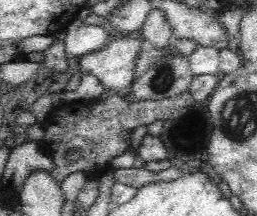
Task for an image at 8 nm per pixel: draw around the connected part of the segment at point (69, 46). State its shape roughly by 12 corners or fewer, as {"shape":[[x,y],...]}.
{"shape":[[78,17],[65,28],[64,46],[73,61],[102,49],[108,33]]}

